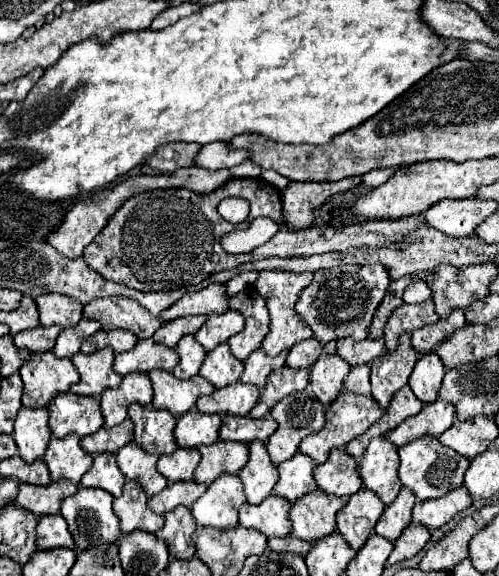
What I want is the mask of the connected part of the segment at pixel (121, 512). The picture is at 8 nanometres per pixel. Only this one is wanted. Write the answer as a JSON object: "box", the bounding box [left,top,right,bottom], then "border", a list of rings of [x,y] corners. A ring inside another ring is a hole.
{"box":[113,482,163,534],"border":[[[127,482],[123,486],[123,496],[113,500],[113,510],[117,518],[121,520],[121,532],[131,534],[135,530],[145,530],[145,532],[157,532],[163,528],[163,516],[155,514],[147,506],[147,494],[139,488],[135,482]],[[137,488],[139,496],[137,500],[131,498],[131,490]]]}

